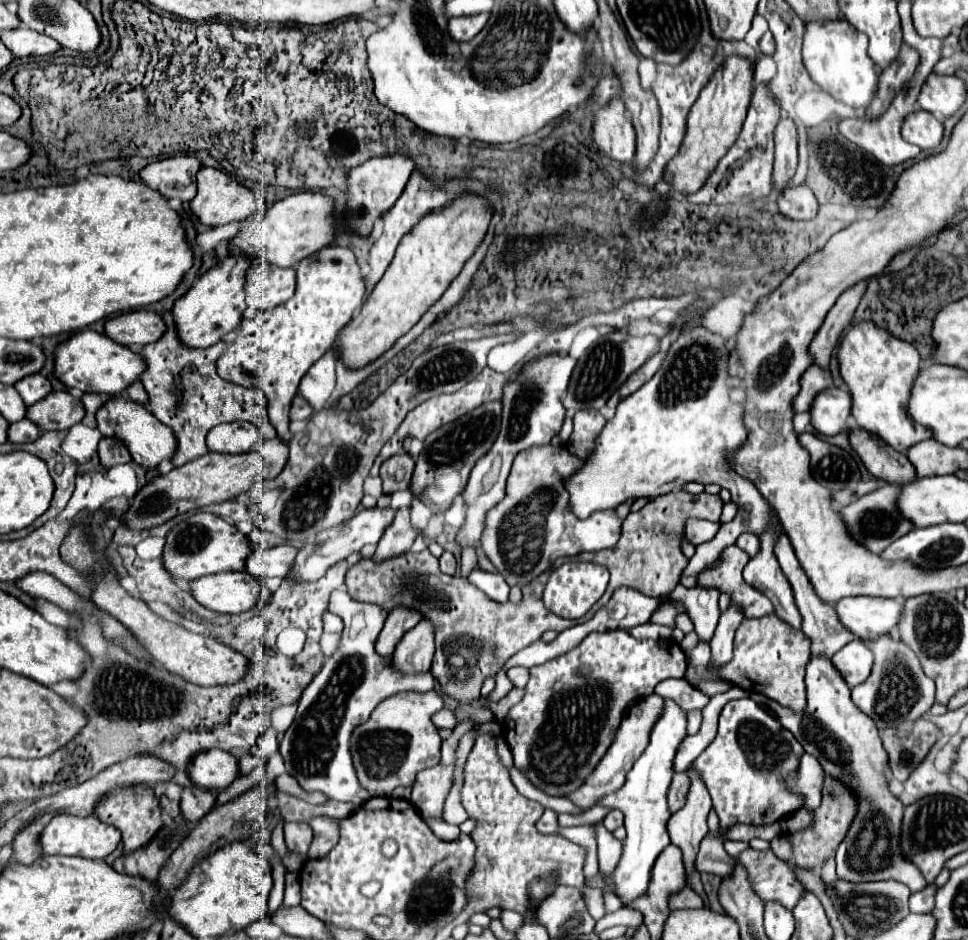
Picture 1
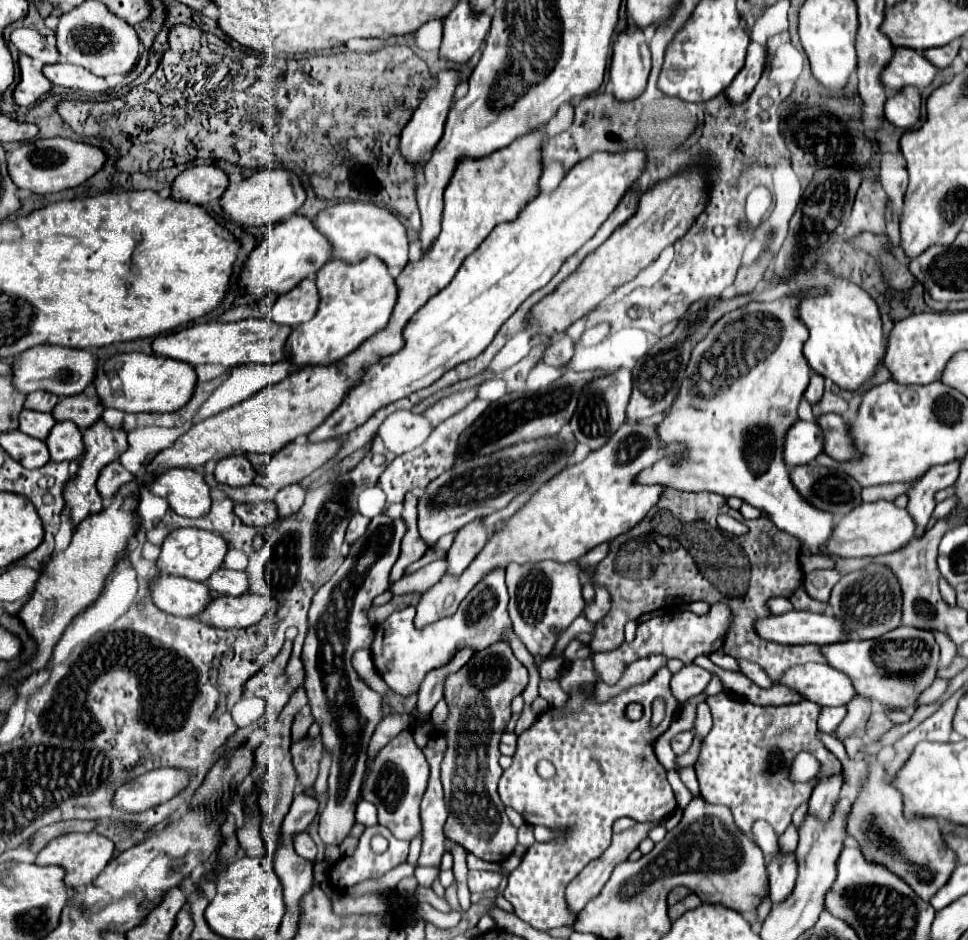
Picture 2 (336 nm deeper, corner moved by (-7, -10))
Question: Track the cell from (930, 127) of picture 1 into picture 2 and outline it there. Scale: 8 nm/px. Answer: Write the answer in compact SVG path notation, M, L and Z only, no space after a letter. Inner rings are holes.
M904 90L904 94L894 94L888 98L888 106L884 106L884 116L890 124L910 130L914 124L920 122L920 92L918 90Z

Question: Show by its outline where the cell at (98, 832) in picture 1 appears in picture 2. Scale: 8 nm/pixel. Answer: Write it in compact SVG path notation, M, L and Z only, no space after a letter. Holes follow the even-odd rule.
M78 832L78 834L64 834L60 838L54 838L48 846L44 846L38 856L36 856L36 864L40 866L48 866L48 864L56 864L66 868L66 884L76 888L88 886L92 884L98 874L106 868L106 864L112 860L114 856L114 842L98 832Z

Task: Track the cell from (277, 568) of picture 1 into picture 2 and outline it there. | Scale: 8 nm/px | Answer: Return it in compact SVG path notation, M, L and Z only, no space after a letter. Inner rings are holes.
M222 568L206 584L216 594L240 596L240 594L248 592L250 576L246 574L246 570L226 570L226 568Z

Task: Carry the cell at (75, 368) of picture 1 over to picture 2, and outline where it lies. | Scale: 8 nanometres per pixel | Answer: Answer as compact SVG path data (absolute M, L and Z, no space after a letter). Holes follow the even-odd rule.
M140 352L116 354L116 356L108 358L106 362L102 362L96 368L96 378L94 378L94 388L98 392L100 402L106 408L118 408L122 412L168 412L168 410L176 410L188 402L194 386L196 386L196 372L190 364L180 362L180 360L172 360L172 358L154 356L154 354L148 356L148 354L140 354Z

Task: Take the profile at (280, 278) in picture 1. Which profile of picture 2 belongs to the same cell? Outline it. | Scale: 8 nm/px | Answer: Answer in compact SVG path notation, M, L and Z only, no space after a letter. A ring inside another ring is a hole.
M302 280L292 290L278 296L272 306L272 320L286 326L298 326L300 322L308 322L312 314L316 314L318 306L318 290L314 280Z

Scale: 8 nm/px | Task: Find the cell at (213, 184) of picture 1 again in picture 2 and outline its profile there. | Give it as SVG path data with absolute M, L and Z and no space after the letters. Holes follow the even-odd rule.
M258 170L242 182L230 182L220 198L220 206L230 221L242 227L270 226L290 218L306 200L306 192L294 172Z

